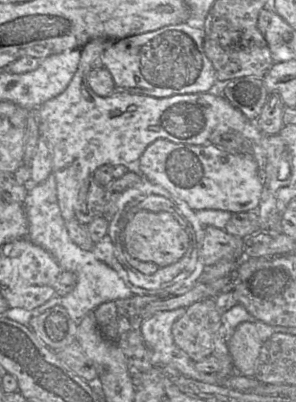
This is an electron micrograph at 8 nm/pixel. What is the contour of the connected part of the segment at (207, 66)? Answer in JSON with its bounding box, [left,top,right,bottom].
[101,23,217,98]

